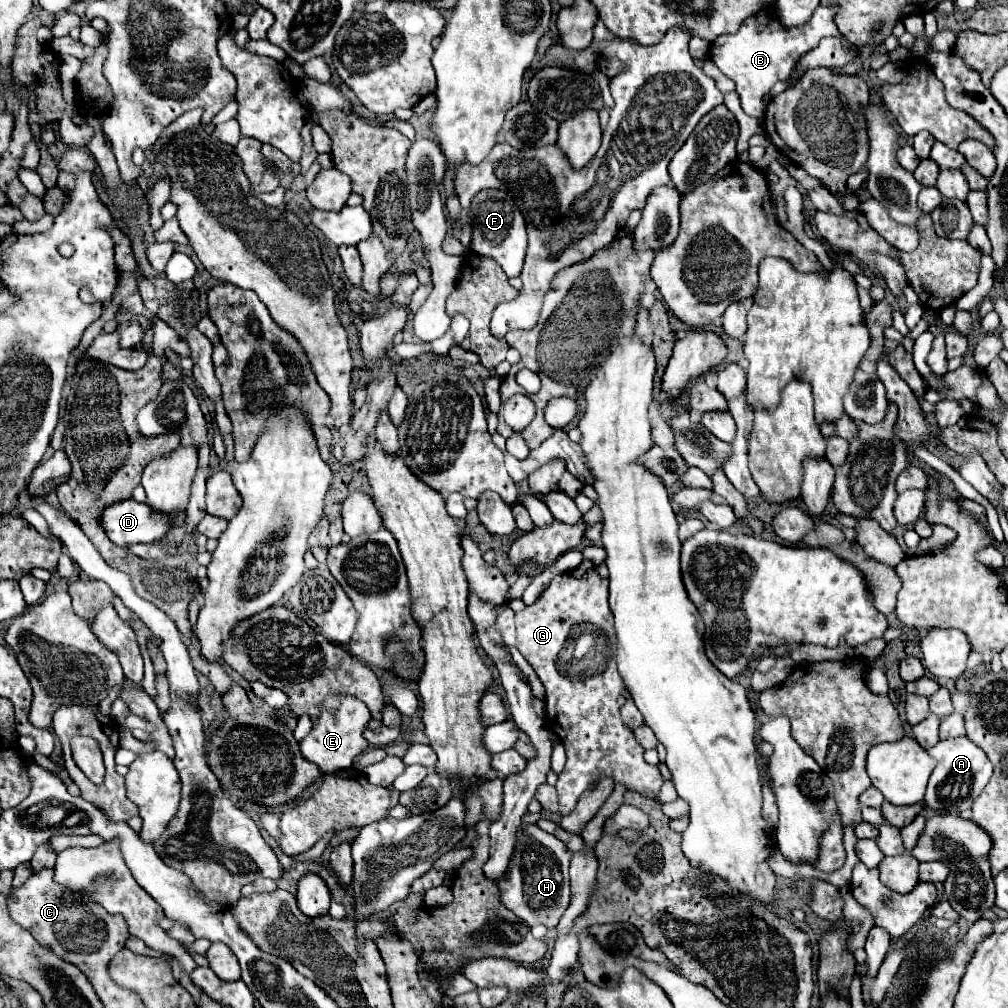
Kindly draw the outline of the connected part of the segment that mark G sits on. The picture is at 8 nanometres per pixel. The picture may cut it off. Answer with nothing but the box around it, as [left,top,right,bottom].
[515,560,663,816]

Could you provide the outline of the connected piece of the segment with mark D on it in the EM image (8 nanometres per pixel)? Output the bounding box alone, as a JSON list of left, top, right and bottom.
[101,500,171,546]

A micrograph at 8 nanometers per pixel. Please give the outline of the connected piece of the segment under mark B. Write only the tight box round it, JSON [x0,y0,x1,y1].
[711,4,839,118]

